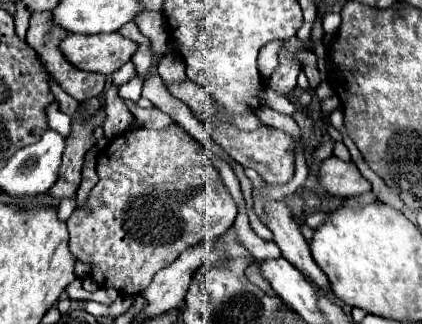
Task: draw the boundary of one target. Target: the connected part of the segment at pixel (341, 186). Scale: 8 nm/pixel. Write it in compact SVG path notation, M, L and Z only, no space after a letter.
M328 157L320 165L320 185L336 197L352 197L370 191L370 183L360 175L354 163L344 163L338 157Z

